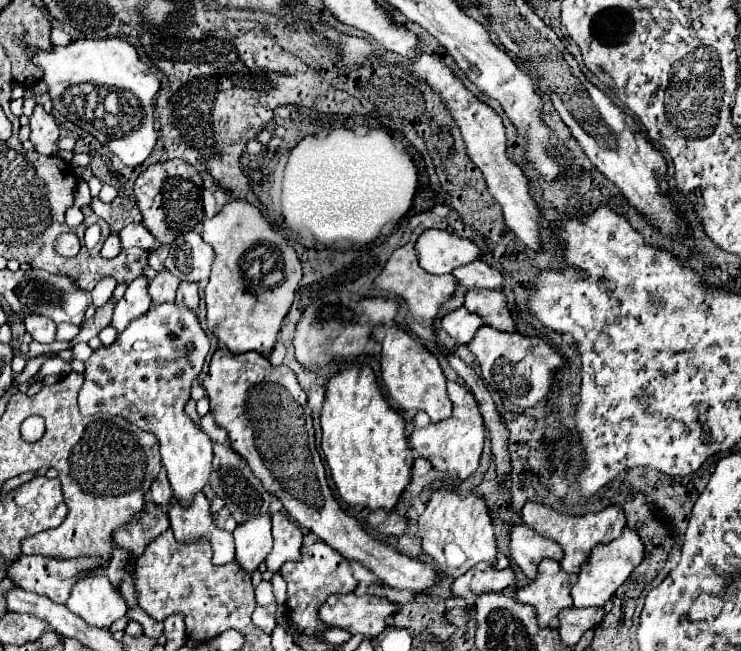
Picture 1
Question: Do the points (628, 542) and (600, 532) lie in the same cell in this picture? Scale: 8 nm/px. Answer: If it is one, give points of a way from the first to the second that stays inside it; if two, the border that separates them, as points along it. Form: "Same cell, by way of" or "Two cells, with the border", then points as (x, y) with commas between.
Two cells, with the border (577, 575), (580, 573), (581, 565), (589, 560), (591, 551), (598, 544), (609, 544), (612, 540), (617, 540), (627, 525)

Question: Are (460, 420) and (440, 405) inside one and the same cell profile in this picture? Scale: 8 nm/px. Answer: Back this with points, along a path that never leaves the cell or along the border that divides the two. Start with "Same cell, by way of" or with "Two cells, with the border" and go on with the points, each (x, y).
Two cells, with the border (414, 417), (415, 413), (424, 411), (430, 417), (430, 420), (436, 423), (452, 415), (453, 404), (450, 394), (447, 393), (447, 381)

